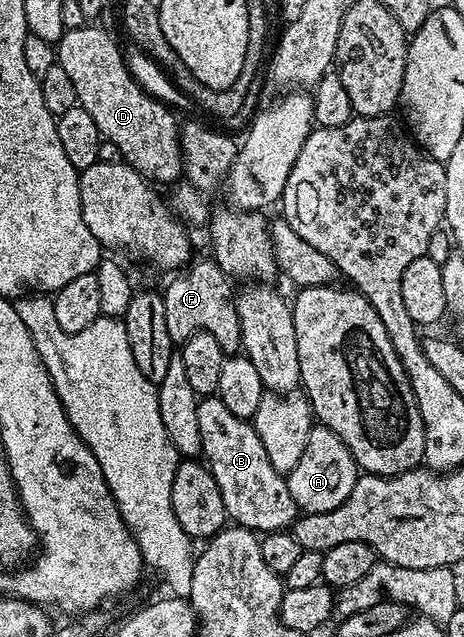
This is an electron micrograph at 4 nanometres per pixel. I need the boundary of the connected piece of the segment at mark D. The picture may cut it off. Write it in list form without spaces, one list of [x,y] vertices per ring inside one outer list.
[[[86,24],[66,30],[60,42],[56,43],[57,65],[67,72],[71,84],[75,84],[75,96],[77,105],[82,106],[91,120],[95,120],[95,128],[99,128],[102,139],[116,144],[119,148],[123,161],[131,168],[135,168],[150,183],[173,182],[183,174],[185,156],[181,153],[181,132],[179,121],[161,102],[156,102],[147,91],[141,90],[141,86],[129,75],[125,67],[125,58],[117,47],[117,42],[105,30],[93,26],[97,24]]]

